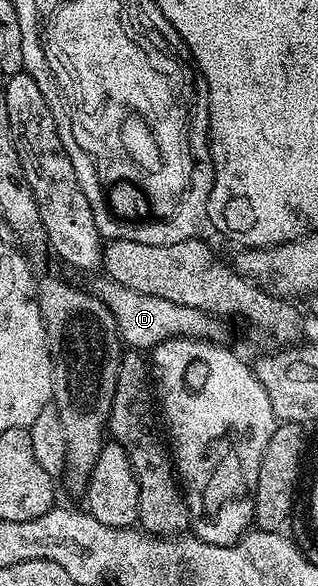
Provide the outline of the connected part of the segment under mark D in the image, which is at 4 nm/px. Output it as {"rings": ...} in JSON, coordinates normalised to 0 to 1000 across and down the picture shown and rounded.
{"rings":[[[336,473],[318,478],[318,483],[296,490],[296,502],[302,509],[321,512],[333,527],[346,527],[393,594],[465,602],[509,582],[563,572],[575,572],[585,578],[648,578],[657,585],[720,584],[720,553],[682,539],[654,538],[623,527],[597,527],[594,522],[547,520],[547,514],[522,514],[516,507],[472,507],[472,500],[434,500],[421,493],[396,493],[396,486],[371,486],[371,480]]]}

